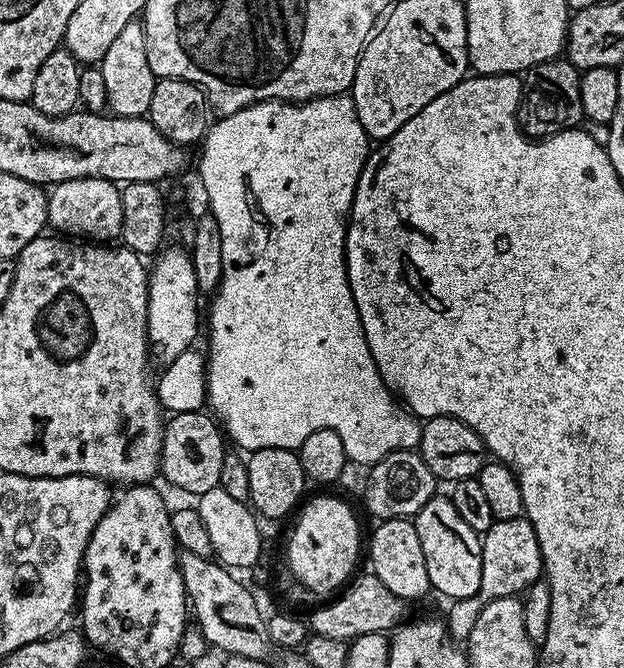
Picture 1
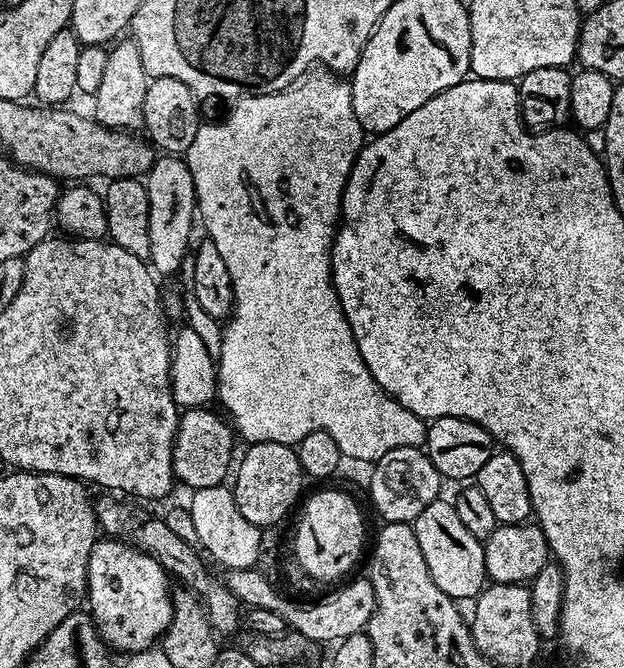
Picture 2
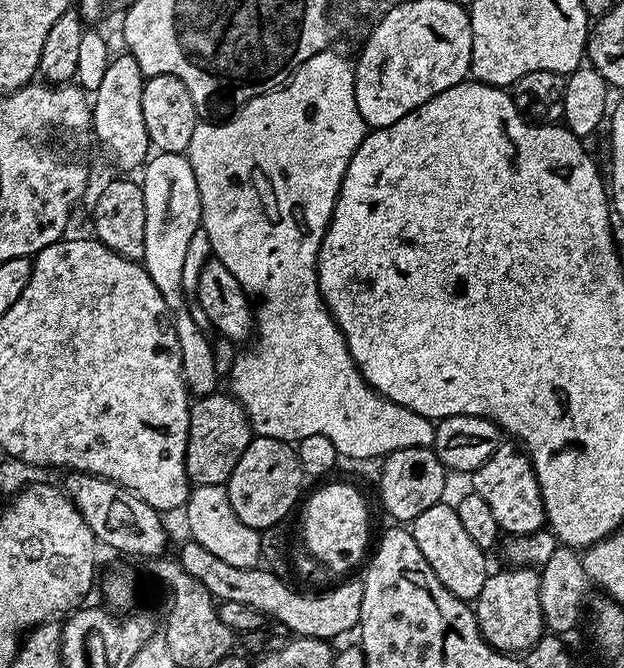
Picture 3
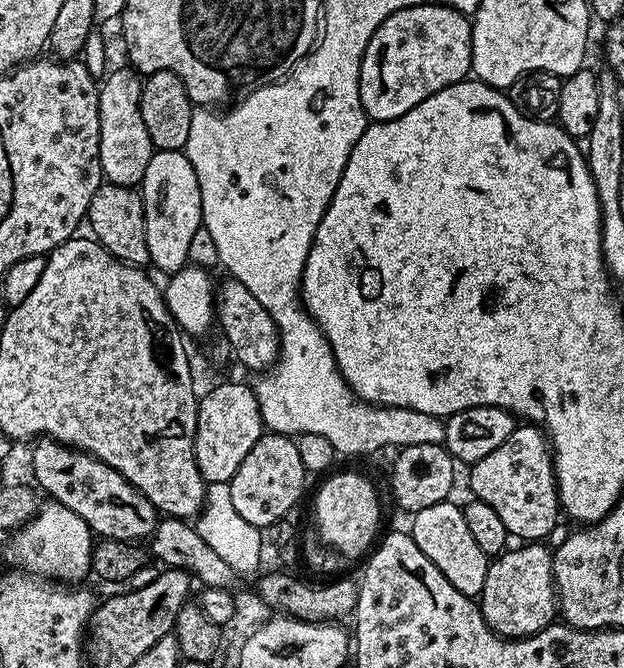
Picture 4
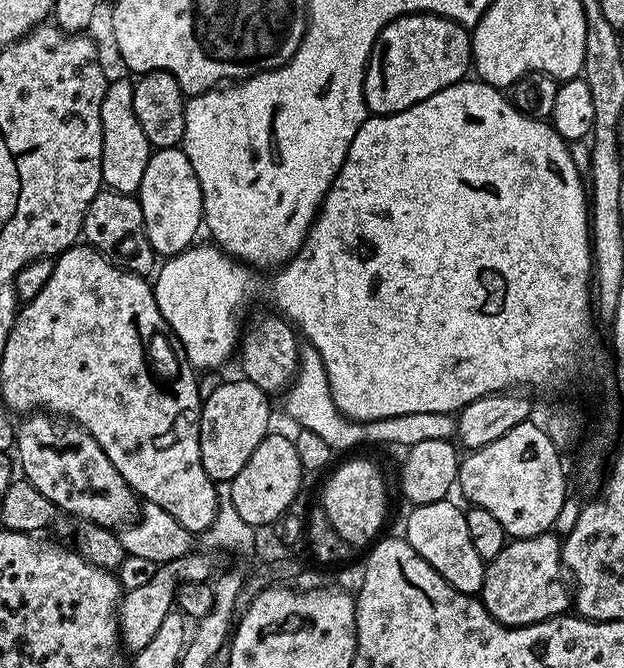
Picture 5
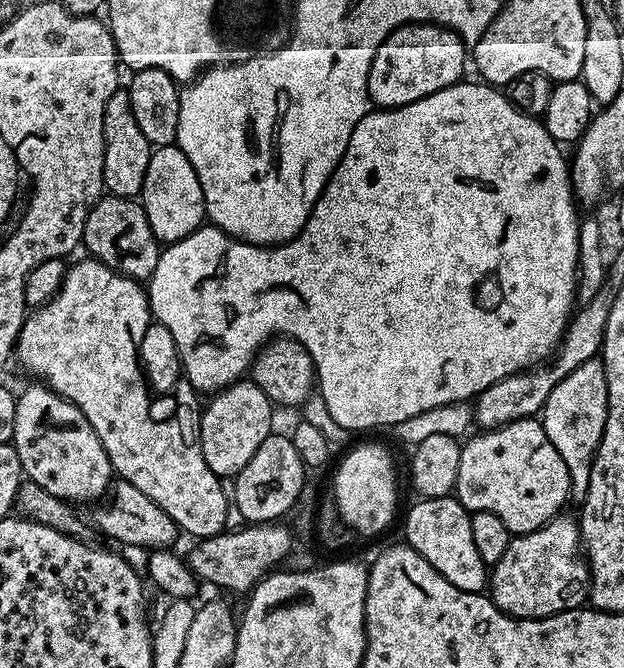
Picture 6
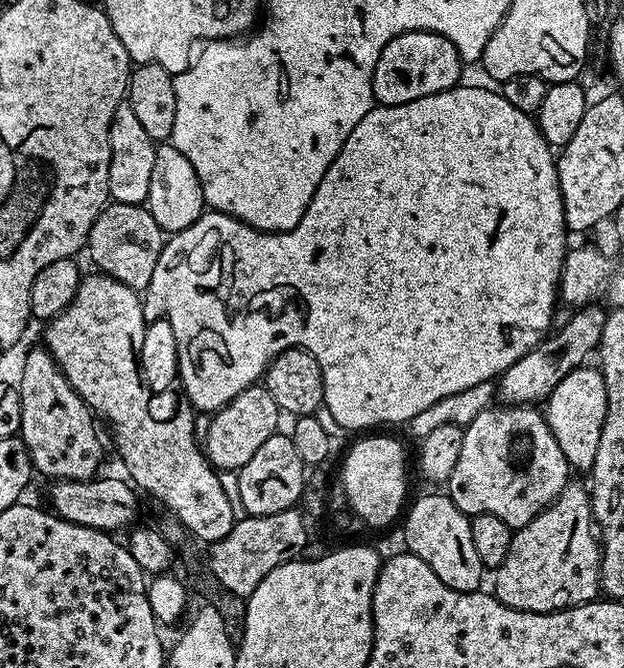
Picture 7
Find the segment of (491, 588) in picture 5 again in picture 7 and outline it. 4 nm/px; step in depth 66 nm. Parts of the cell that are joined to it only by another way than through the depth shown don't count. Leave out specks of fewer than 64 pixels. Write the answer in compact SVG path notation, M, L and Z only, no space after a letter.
M576 482L569 484L560 491L560 496L553 504L540 511L535 518L532 519L526 526L515 529L510 542L510 550L506 554L506 558L502 562L502 566L495 569L496 589L494 595L497 600L501 600L506 606L510 606L514 610L522 610L523 612L561 612L564 608L576 608L580 604L589 604L591 600L597 599L600 592L600 553L602 545L598 539L597 533L594 531L594 521L592 518L592 498L587 487L584 488Z

